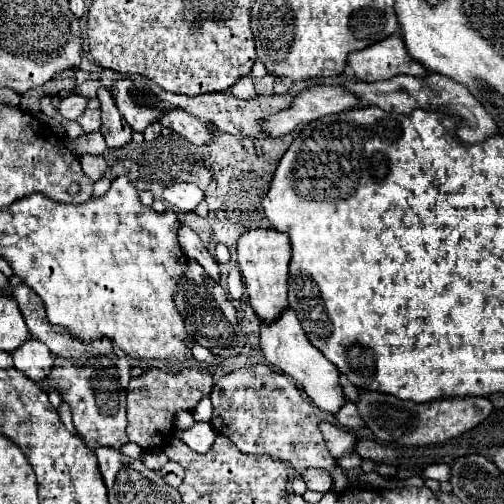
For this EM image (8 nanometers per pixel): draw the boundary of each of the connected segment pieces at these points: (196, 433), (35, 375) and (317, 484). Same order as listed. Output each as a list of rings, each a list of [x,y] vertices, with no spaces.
[[[195,422],[187,430],[175,430],[175,438],[185,442],[195,452],[207,452],[213,446],[215,430],[209,422]]]
[[[29,338],[11,356],[15,362],[15,370],[19,370],[21,374],[25,374],[27,378],[31,378],[37,384],[41,384],[41,380],[45,380],[51,374],[53,354],[49,352],[49,348],[45,344],[41,344],[35,338]]]
[[[309,468],[309,470],[303,470],[301,472],[301,478],[305,480],[307,484],[307,490],[315,490],[315,492],[329,492],[333,488],[333,478],[329,476],[327,470],[321,470],[321,468]]]

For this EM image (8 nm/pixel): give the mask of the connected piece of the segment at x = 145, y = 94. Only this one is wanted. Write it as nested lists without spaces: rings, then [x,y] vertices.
[[[123,78],[111,86],[111,96],[135,132],[143,132],[149,124],[159,120],[165,110],[179,108],[175,106],[175,94],[165,92],[163,88],[147,80]]]

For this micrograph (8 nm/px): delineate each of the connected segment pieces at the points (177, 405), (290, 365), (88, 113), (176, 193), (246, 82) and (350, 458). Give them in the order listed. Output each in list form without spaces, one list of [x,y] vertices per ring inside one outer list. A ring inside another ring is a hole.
[[[147,370],[143,376],[129,382],[127,388],[127,436],[131,442],[139,444],[143,450],[161,448],[171,440],[173,420],[179,410],[193,410],[197,402],[211,394],[213,378],[209,372],[183,370],[169,374],[163,370]]]
[[[285,310],[285,314],[281,314],[279,320],[271,324],[261,324],[259,344],[267,362],[277,370],[289,374],[293,380],[297,380],[299,386],[305,390],[305,394],[313,400],[313,404],[331,414],[337,414],[343,408],[347,398],[339,384],[339,370],[307,340],[293,310]]]
[[[93,98],[83,112],[83,116],[77,120],[85,132],[99,132],[101,130],[101,104],[97,98]]]
[[[173,184],[173,186],[165,188],[165,192],[163,192],[163,200],[169,202],[171,206],[175,206],[183,214],[195,212],[195,208],[199,206],[199,202],[203,198],[205,198],[205,194],[195,184]]]
[[[243,76],[241,80],[237,80],[237,84],[231,88],[231,94],[239,100],[249,100],[249,98],[255,98],[257,92],[255,92],[255,86],[251,82],[249,76]]]
[[[344,454],[342,457],[336,459],[336,463],[345,470],[359,468],[362,458],[358,454]]]

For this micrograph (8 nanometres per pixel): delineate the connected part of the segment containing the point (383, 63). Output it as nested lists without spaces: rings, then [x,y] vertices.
[[[399,34],[389,36],[365,50],[349,54],[349,68],[353,68],[361,82],[389,80],[397,74],[423,76],[429,72],[423,64],[409,56]]]

